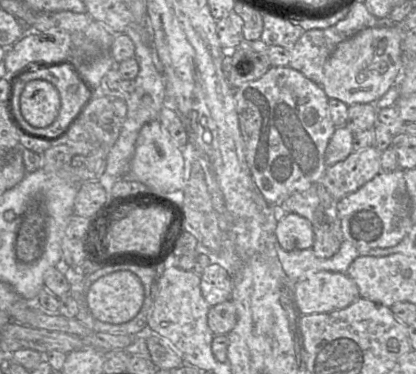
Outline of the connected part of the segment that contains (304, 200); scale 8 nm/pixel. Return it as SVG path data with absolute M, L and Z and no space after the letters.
M321 182L312 184L303 191L297 191L279 203L278 208L287 214L298 214L308 219L314 232L314 243L311 250L319 258L329 258L335 255L344 241L336 202L326 191Z

